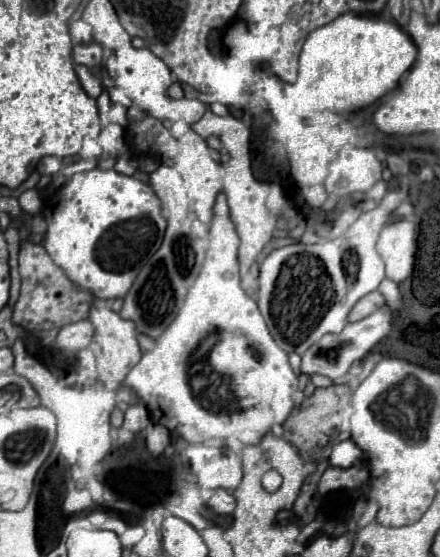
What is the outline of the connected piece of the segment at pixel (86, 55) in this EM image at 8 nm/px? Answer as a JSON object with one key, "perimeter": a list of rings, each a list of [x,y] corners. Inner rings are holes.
{"perimeter":[[[77,44],[73,48],[73,60],[85,68],[89,68],[93,74],[97,74],[103,66],[103,50],[99,44]]]}

